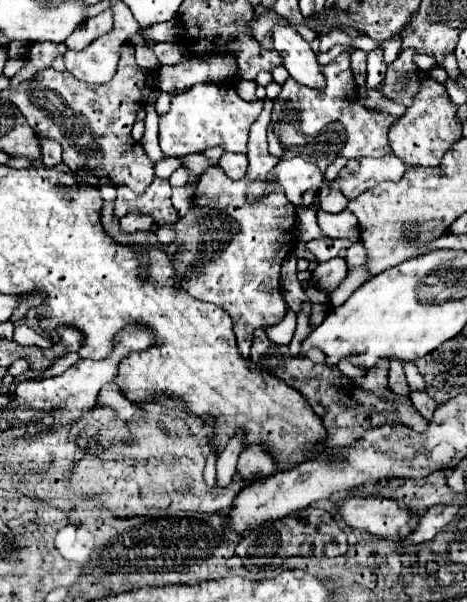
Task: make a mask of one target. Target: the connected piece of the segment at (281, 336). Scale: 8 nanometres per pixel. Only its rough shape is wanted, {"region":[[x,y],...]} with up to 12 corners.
{"region":[[290,308],[280,323],[266,329],[276,344],[288,345],[297,324]]}

